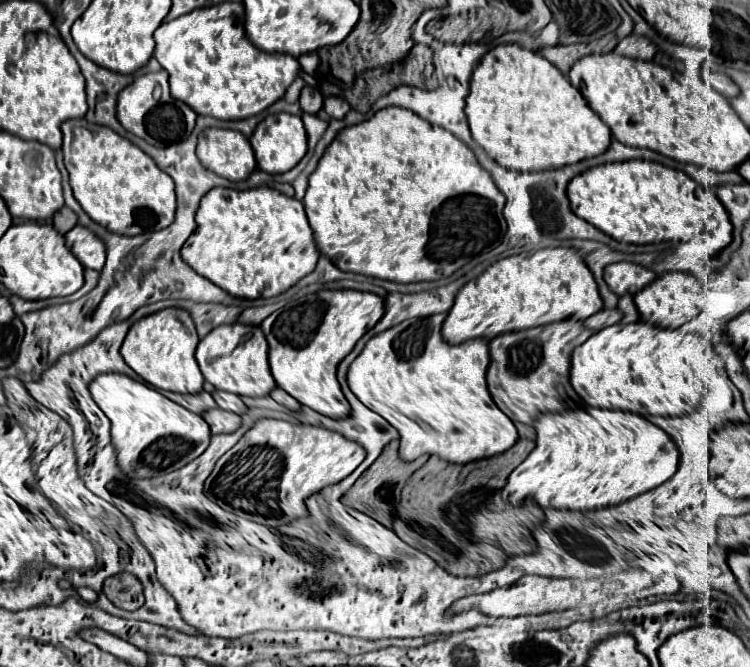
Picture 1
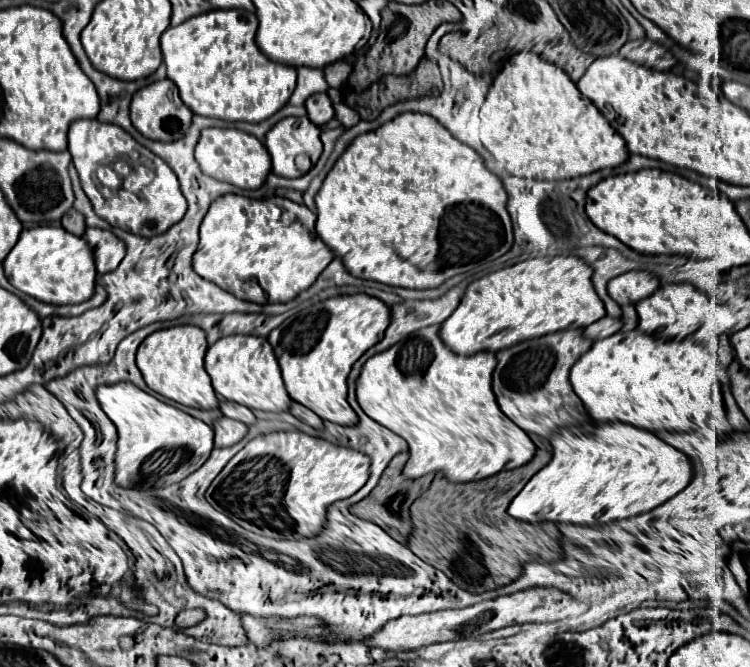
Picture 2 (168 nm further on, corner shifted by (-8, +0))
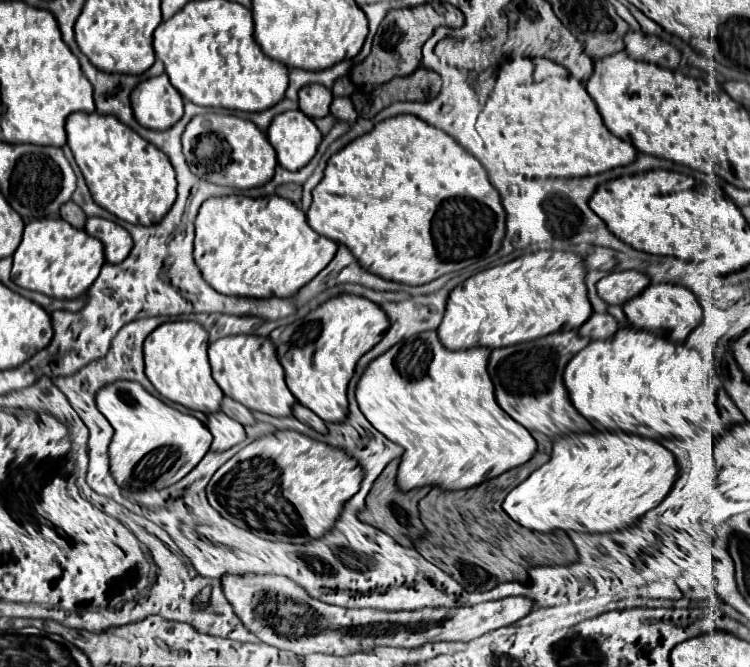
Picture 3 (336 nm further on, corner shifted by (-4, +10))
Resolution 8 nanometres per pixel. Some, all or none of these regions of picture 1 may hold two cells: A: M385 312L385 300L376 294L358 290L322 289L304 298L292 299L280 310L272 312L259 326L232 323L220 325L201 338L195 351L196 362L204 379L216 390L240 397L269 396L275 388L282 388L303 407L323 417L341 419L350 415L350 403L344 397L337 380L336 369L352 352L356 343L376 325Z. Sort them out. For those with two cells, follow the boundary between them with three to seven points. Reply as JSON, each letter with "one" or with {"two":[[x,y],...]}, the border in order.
{"A":{"two":[[259,326],[267,341],[268,365],[277,386]]}}

